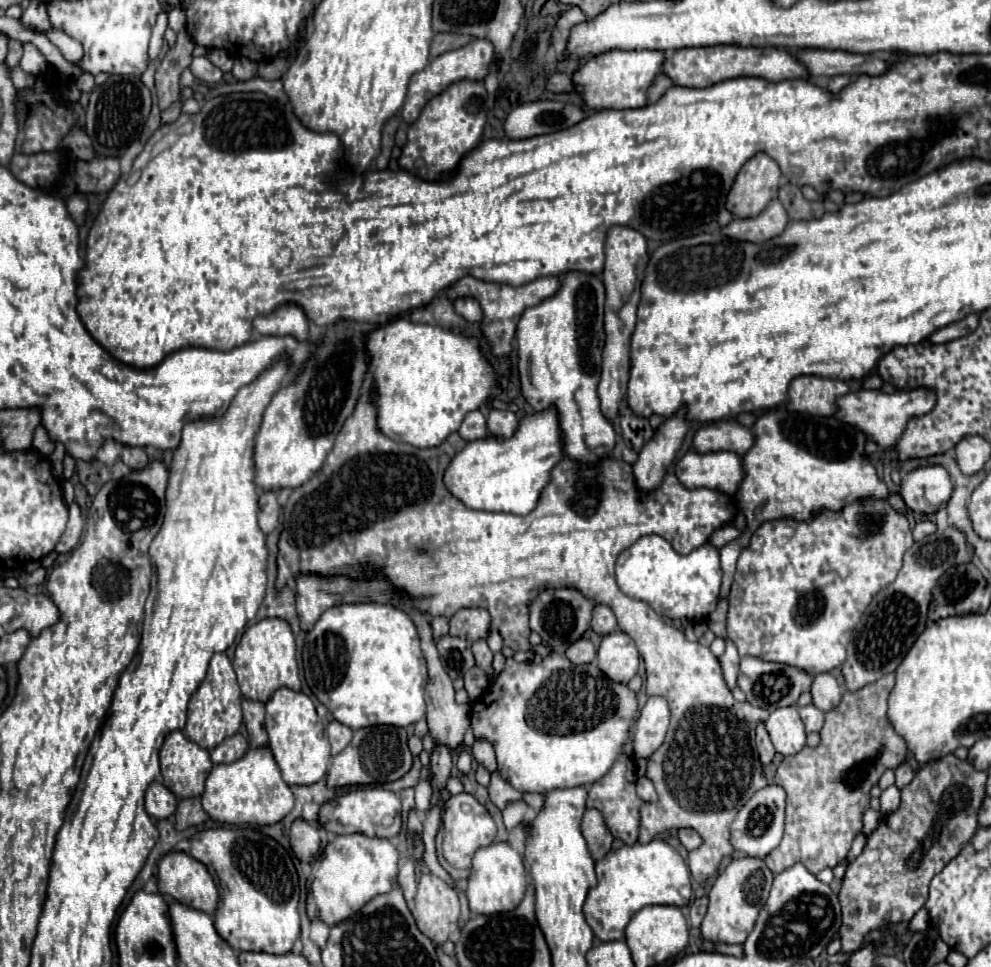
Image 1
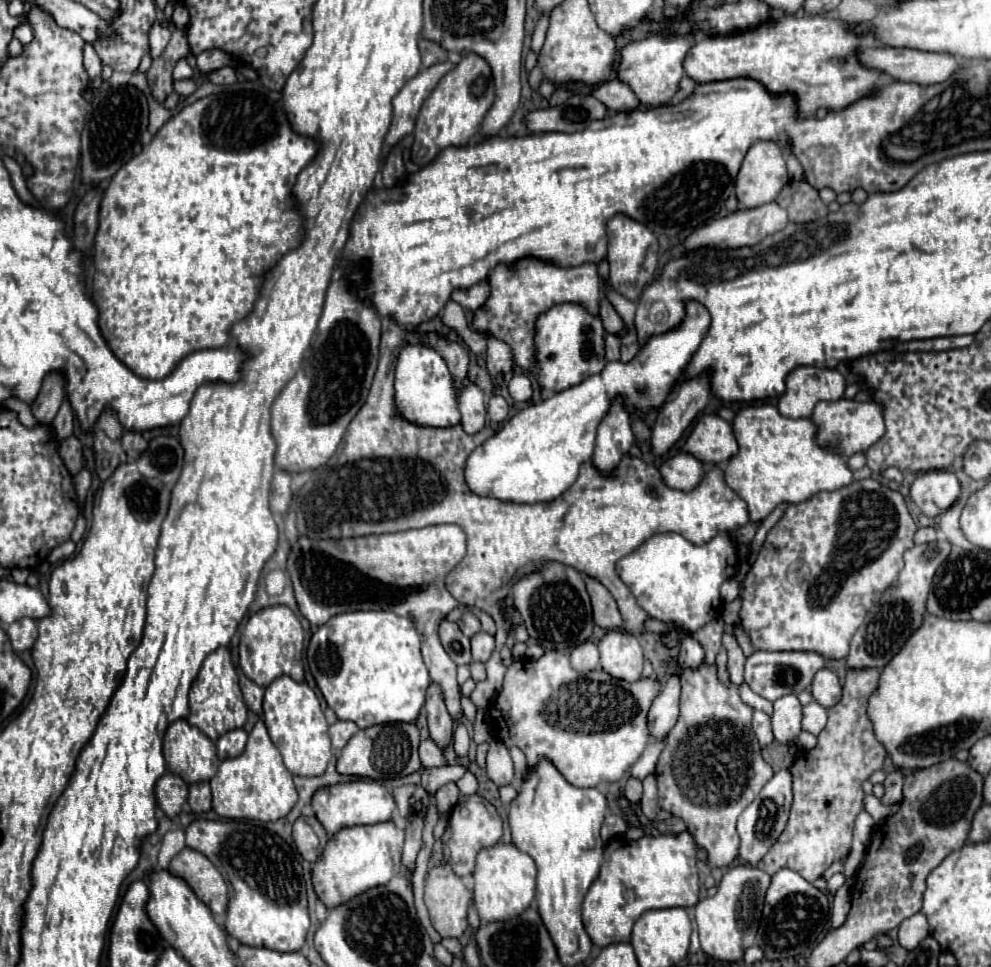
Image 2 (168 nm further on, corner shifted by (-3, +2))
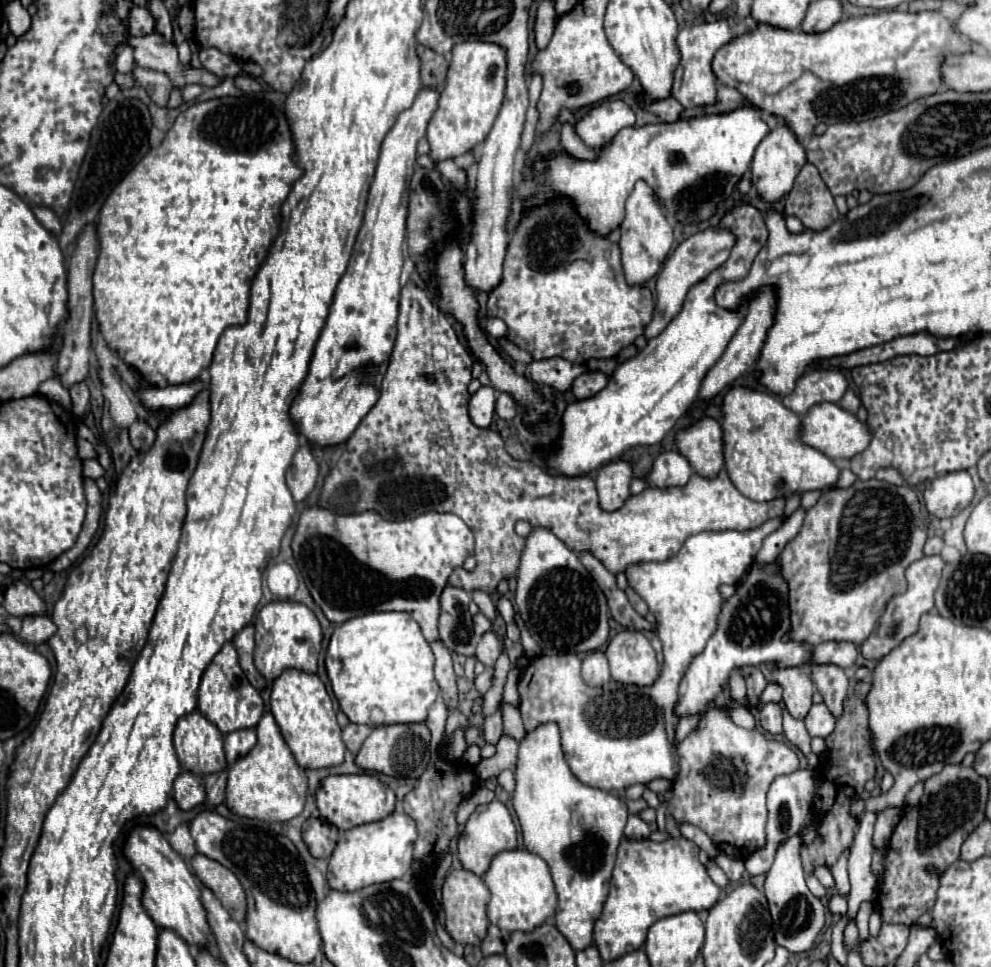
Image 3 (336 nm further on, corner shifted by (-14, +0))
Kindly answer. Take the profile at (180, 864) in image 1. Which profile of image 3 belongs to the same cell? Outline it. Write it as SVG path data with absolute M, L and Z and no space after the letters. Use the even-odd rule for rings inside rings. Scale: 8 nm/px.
M196 854L190 860L190 866L196 874L196 878L214 892L214 896L220 900L220 904L236 916L236 922L244 922L246 916L246 894L238 882L238 878L218 864L216 860L210 860L202 854Z

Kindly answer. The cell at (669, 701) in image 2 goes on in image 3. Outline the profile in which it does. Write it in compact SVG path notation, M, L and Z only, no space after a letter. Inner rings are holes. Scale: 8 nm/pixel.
M772 562L768 566L754 564L738 582L736 594L722 604L722 612L718 618L718 630L708 640L704 652L694 656L690 662L678 692L678 704L674 708L676 716L694 716L706 710L710 700L716 700L722 686L728 682L728 676L734 668L758 666L760 662L776 662L778 668L788 666L806 666L816 682L818 692L824 696L824 704L830 708L834 716L842 714L842 702L848 696L850 680L838 666L814 666L806 660L806 650L802 642L784 642L782 636L790 630L790 610L788 610L788 588L782 576L778 576L778 564Z

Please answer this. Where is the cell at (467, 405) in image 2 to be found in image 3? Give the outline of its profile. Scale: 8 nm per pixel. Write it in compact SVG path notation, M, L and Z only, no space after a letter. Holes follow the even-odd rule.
M480 386L480 390L470 398L470 420L478 428L490 428L494 418L496 392L488 386Z

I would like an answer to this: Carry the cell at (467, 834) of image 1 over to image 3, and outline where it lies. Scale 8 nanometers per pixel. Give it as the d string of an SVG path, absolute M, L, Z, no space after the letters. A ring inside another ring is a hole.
M497 799L490 804L480 805L468 819L465 830L458 837L457 855L462 866L476 876L484 876L490 868L492 858L502 850L514 850L516 848L516 826L512 822L512 816L508 808Z

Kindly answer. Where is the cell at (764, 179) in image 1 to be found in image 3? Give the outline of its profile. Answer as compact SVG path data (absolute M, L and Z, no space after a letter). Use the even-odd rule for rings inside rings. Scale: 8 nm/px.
M778 126L756 148L756 156L752 158L752 168L750 168L752 186L758 190L758 194L764 202L776 204L790 192L790 188L794 186L794 180L804 164L806 164L804 146L796 140L796 136L790 132L788 126Z

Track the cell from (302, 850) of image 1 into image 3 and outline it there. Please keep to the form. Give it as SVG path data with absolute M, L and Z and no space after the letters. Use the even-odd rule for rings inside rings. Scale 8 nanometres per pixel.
M310 818L306 820L302 828L302 838L314 858L328 858L332 850L336 848L336 842L330 838L330 828L328 822L320 818Z

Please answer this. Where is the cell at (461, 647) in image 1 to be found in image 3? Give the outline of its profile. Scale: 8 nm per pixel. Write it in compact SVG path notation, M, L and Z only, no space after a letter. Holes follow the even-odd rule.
M446 586L442 592L440 604L442 604L442 614L440 614L440 636L446 648L450 648L456 654L462 656L476 656L476 646L478 638L472 632L472 616L468 612L472 596L464 592L462 588Z

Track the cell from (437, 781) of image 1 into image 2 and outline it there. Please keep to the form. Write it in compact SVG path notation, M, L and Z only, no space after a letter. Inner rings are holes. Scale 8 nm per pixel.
M431 682L429 688L427 688L425 710L427 710L427 720L429 720L431 738L433 738L441 748L445 748L445 746L451 742L451 738L453 738L453 724L455 724L455 720L453 720L451 714L447 712L441 686L435 684L435 682Z

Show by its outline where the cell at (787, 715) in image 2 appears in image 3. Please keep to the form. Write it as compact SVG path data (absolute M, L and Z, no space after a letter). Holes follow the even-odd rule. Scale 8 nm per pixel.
M761 664L759 669L768 680L778 682L784 688L784 704L792 718L804 720L810 706L812 706L812 694L814 694L814 682L808 672L802 668L770 668L767 664Z

